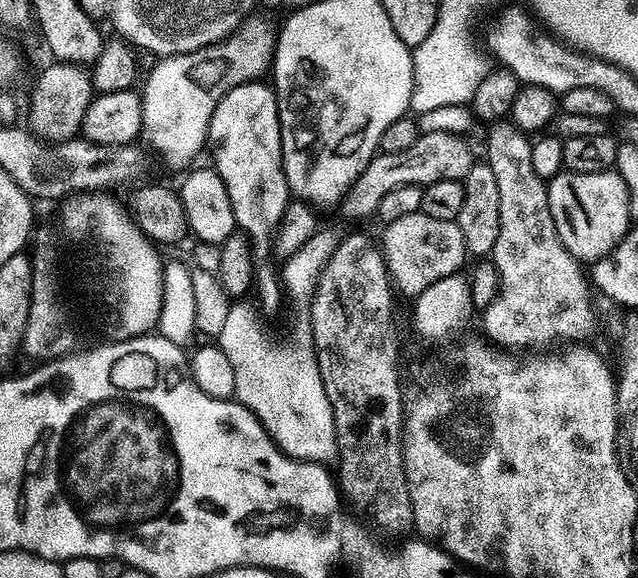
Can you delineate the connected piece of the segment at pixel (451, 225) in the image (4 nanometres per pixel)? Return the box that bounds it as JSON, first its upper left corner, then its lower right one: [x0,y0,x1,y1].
[378,211,468,297]

